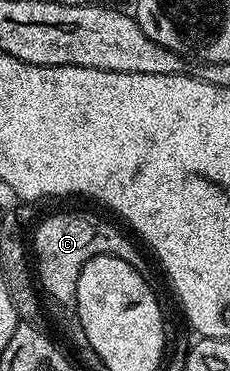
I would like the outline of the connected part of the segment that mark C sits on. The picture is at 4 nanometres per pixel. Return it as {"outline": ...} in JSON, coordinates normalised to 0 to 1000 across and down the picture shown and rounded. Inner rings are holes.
{"outline":[[[252,571],[209,585],[152,620],[148,668],[139,658],[139,701],[157,714],[157,755],[178,784],[200,784],[243,817],[304,825],[330,803],[348,728],[365,728],[404,690],[500,690],[539,695],[539,706],[561,712],[613,714],[617,690],[565,660],[570,639],[509,601],[496,604],[426,582],[370,582],[357,571]]]}

